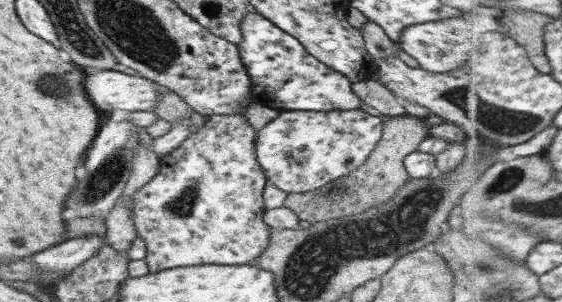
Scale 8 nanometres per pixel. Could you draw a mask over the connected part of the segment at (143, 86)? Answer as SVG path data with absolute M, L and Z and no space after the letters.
M94 70L93 74L86 74L84 78L84 90L88 99L99 110L110 112L113 110L152 111L158 103L158 98L163 91L171 91L156 82L136 76L128 76L115 70Z

